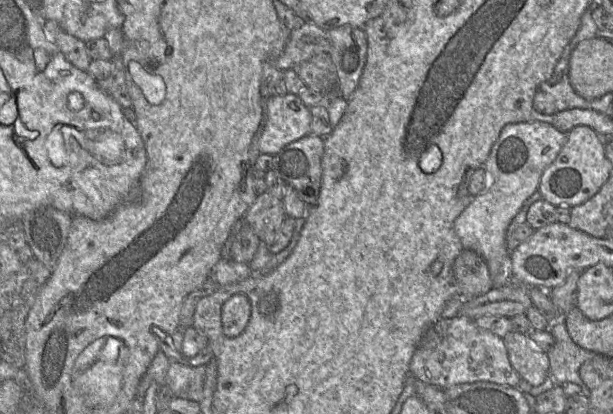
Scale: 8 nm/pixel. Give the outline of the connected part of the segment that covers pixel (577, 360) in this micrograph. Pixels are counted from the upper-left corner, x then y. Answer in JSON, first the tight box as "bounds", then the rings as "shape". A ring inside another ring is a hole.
{"bounds":[547,315,597,398],"shape":[[[565,315],[547,317],[550,320],[549,330],[555,339],[552,348],[547,352],[549,370],[556,384],[573,382],[581,388],[581,394],[589,398],[590,391],[580,377],[581,365],[597,353],[577,345],[568,333]]]}

